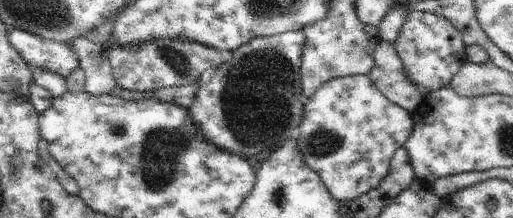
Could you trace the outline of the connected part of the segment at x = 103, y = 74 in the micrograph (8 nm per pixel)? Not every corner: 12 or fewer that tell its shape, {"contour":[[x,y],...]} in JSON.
{"contour":[[80,37],[72,50],[85,92],[110,95],[118,86],[105,45]]}

